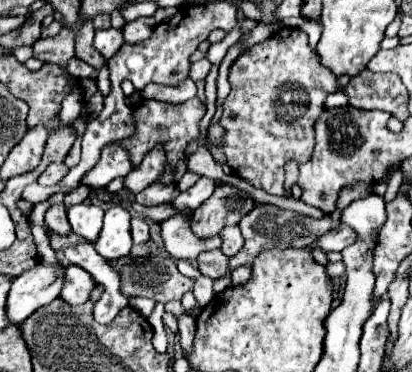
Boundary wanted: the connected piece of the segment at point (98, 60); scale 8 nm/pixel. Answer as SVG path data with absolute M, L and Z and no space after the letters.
M82 24L76 36L76 58L88 62L96 70L102 70L106 66L106 58L94 48L94 28L92 24Z

